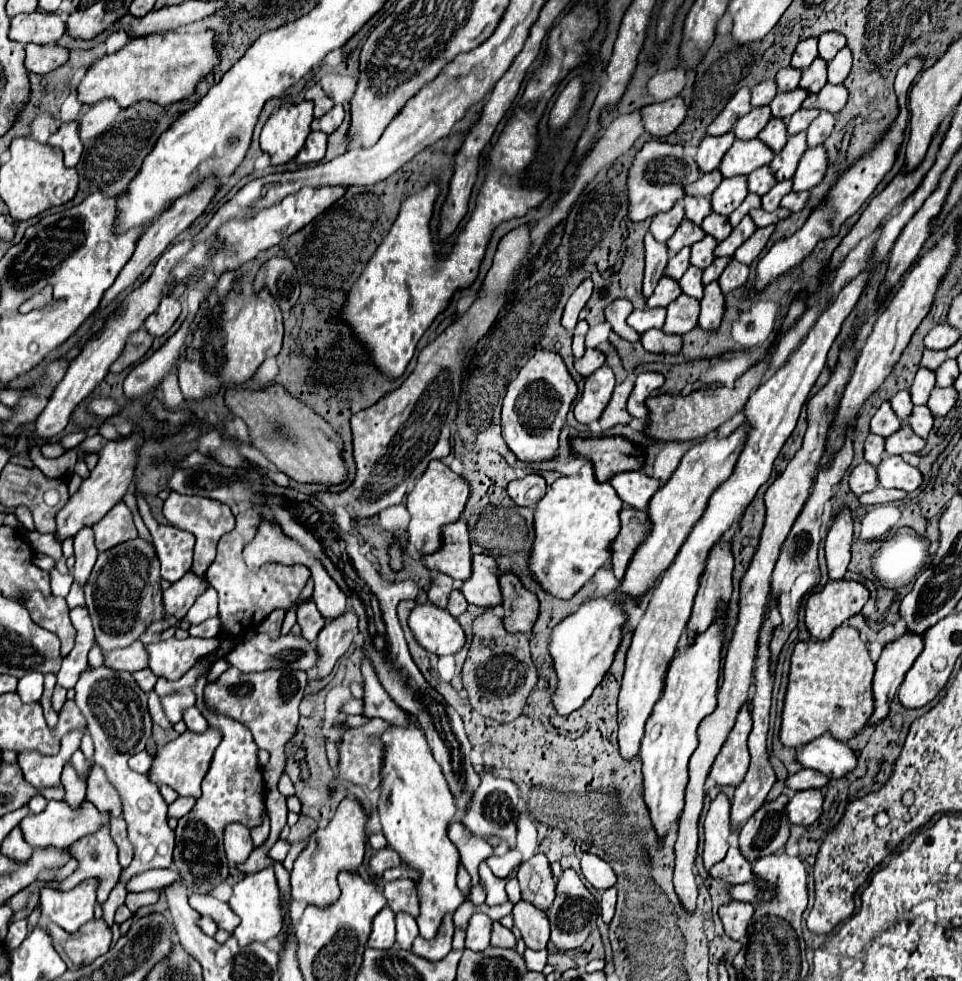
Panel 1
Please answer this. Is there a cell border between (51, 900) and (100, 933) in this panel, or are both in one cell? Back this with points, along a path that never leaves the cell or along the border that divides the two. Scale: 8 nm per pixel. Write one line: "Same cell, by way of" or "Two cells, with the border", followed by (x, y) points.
Two cells, with the border (43, 917), (59, 925), (67, 933), (76, 933), (85, 923), (94, 919)

